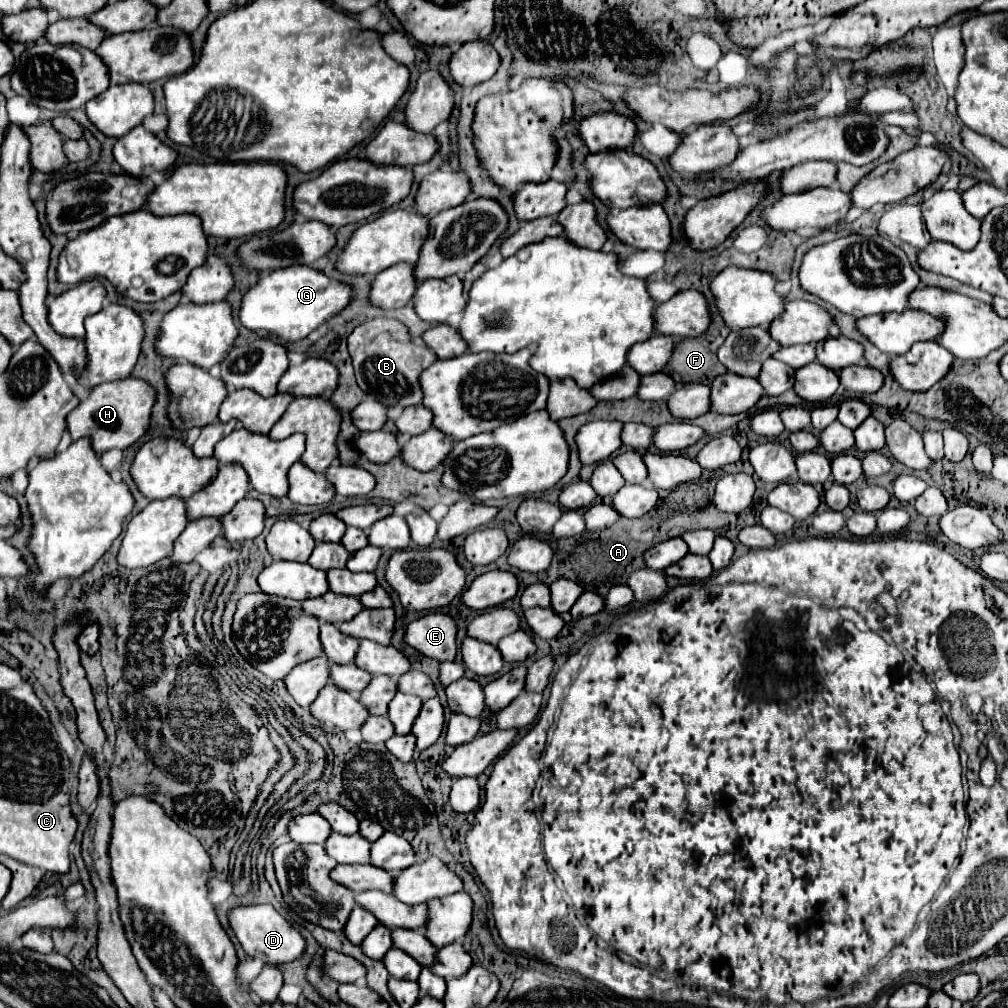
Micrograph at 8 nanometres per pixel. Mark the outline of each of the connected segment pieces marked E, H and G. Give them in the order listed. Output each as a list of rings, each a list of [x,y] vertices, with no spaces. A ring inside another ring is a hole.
[[[428,613],[406,627],[404,643],[434,661],[454,661],[456,623],[444,613]]]
[[[134,377],[96,385],[96,389],[90,391],[88,399],[80,401],[80,405],[66,417],[66,429],[72,441],[80,437],[88,437],[92,449],[98,455],[110,449],[124,451],[146,433],[154,401],[156,401],[156,391],[152,391],[152,385]]]
[[[292,265],[264,275],[242,297],[238,319],[254,333],[270,333],[282,341],[300,341],[318,325],[340,313],[350,303],[352,289],[344,283],[328,279],[324,273],[306,265]]]

